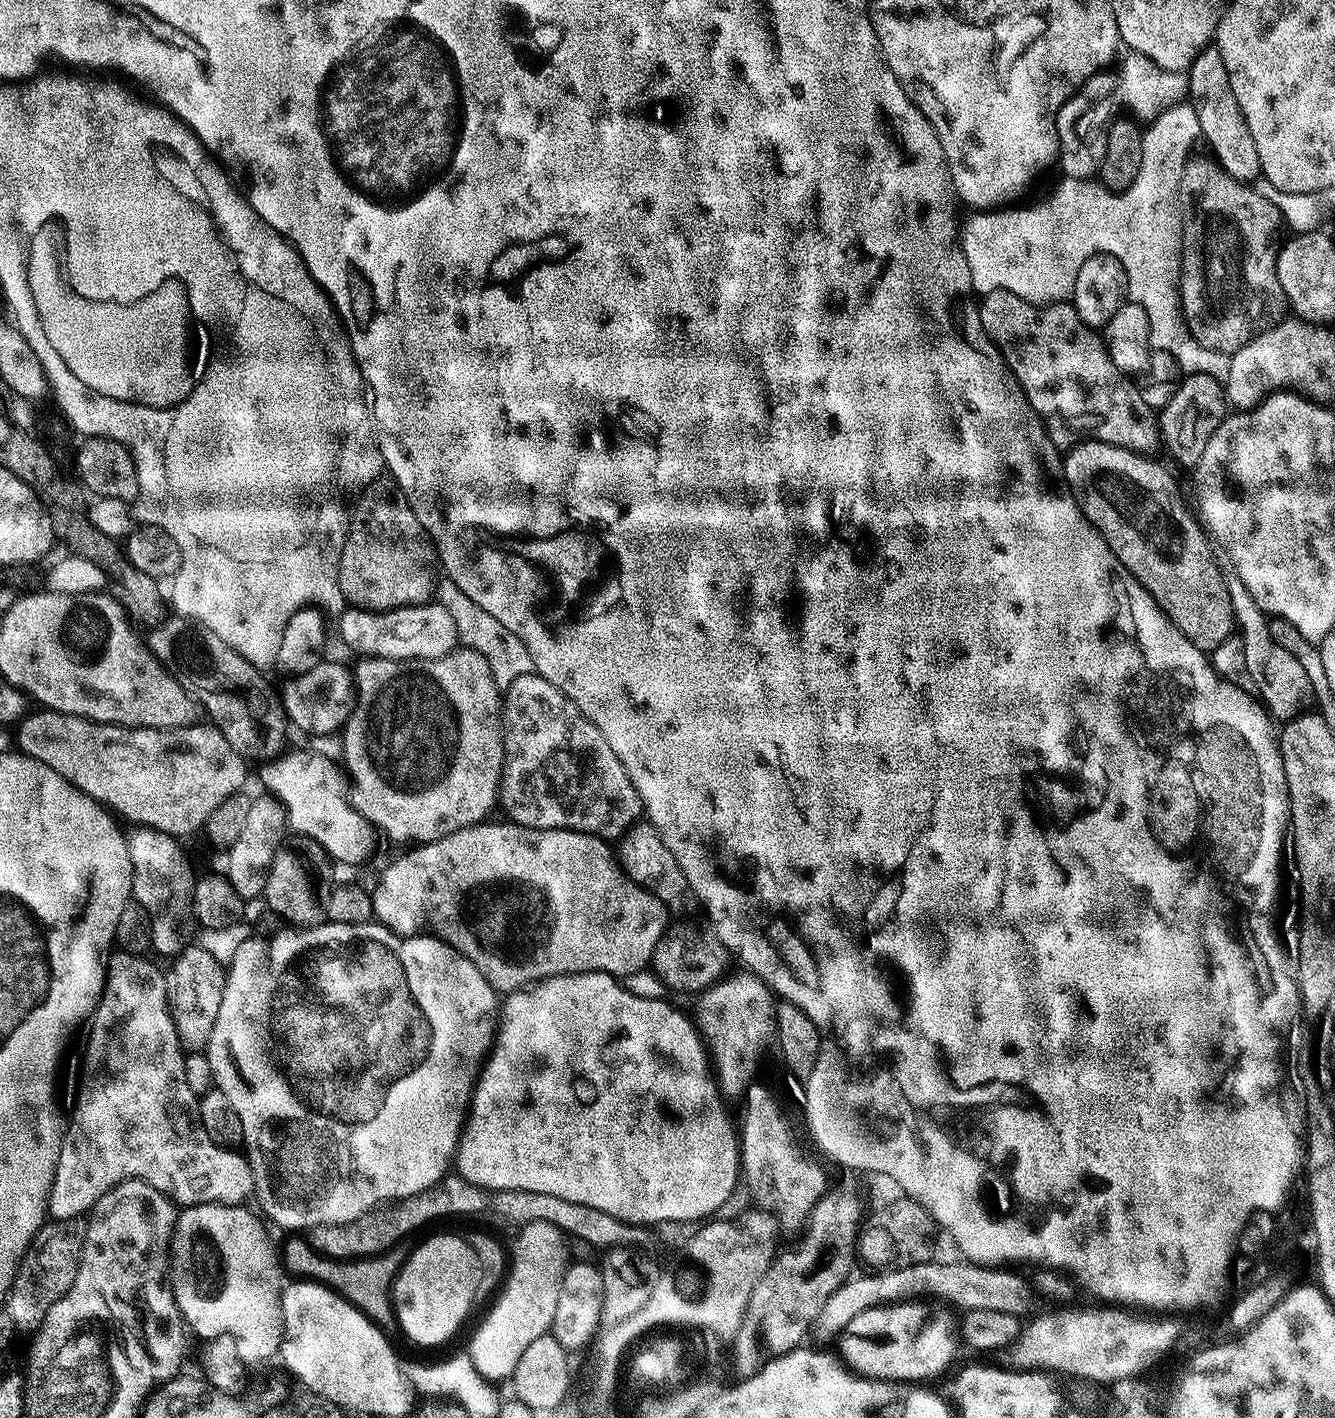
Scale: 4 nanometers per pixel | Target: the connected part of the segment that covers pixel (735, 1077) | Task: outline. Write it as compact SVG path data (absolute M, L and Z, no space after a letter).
M747 970L733 971L714 987L699 993L694 1023L704 1037L716 1083L725 1097L743 1097L753 1083L760 1055L773 1043L776 1034L774 993L763 980Z

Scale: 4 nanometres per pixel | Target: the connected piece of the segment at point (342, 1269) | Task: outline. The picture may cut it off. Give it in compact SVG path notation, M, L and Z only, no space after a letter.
M292 1234L288 1241L282 1244L282 1268L289 1277L301 1280L311 1280L331 1288L339 1296L343 1296L349 1304L353 1304L363 1316L368 1317L381 1330L397 1327L392 1286L396 1275L400 1273L408 1261L410 1251L407 1243L401 1242L381 1252L379 1256L364 1256L361 1260L332 1260L328 1256L320 1256L308 1245L307 1239L300 1234Z

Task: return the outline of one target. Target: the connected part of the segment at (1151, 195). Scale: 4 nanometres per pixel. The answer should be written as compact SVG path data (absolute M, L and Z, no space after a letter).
M1181 102L1168 108L1165 112L1158 114L1156 120L1149 123L1142 132L1142 162L1138 166L1138 178L1134 178L1131 187L1123 188L1120 192L1114 192L1111 188L1104 187L1099 179L1091 180L1069 180L1061 179L1061 184L1056 188L1056 196L1052 196L1048 200L1048 204L1040 204L1036 208L1034 214L1024 214L1022 216L1010 216L1004 214L1002 210L976 210L968 216L958 228L958 243L962 254L966 258L966 266L970 268L970 282L972 283L972 292L977 297L983 298L997 292L998 290L1006 290L1010 294L1018 294L1018 298L1022 298L1031 304L1063 304L1071 301L1072 291L1074 290L1074 278L1078 278L1078 270L1082 270L1082 262L1086 262L1086 258L1091 256L1112 256L1122 266L1124 271L1124 282L1126 285L1126 296L1129 301L1138 306L1142 306L1142 310L1146 310L1146 322L1150 322L1150 342L1153 349L1157 352L1164 352L1167 356L1171 356L1172 360L1180 367L1181 373L1193 376L1194 374L1210 374L1210 378L1223 381L1230 374L1231 355L1218 350L1206 350L1206 346L1202 346L1198 341L1192 338L1188 333L1188 327L1184 325L1184 315L1180 313L1180 290L1182 283L1182 271L1180 272L1180 260L1182 261L1182 249L1180 247L1180 233L1182 231L1182 204L1180 208L1179 200L1182 197L1182 189L1180 187L1180 175L1184 173L1184 166L1188 163L1193 155L1192 147L1195 146L1196 140L1201 139L1200 127L1196 121L1196 111L1192 109L1191 103Z

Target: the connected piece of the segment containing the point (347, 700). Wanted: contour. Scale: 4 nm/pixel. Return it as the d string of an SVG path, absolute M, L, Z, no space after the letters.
M321 662L315 664L310 670L303 672L301 676L291 677L287 681L289 684L284 688L284 700L282 699L282 709L291 727L300 732L309 732L312 736L328 736L331 732L339 733L349 713L352 712L354 703L354 680L340 664L327 664Z

